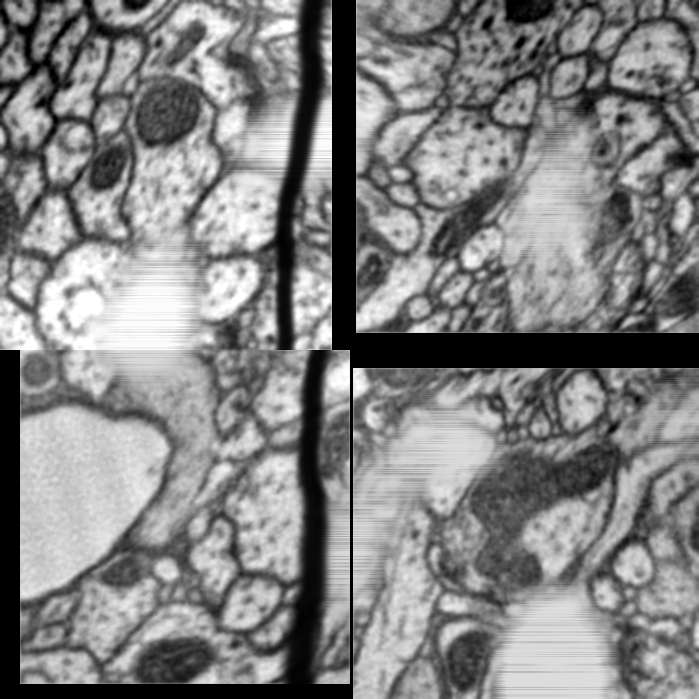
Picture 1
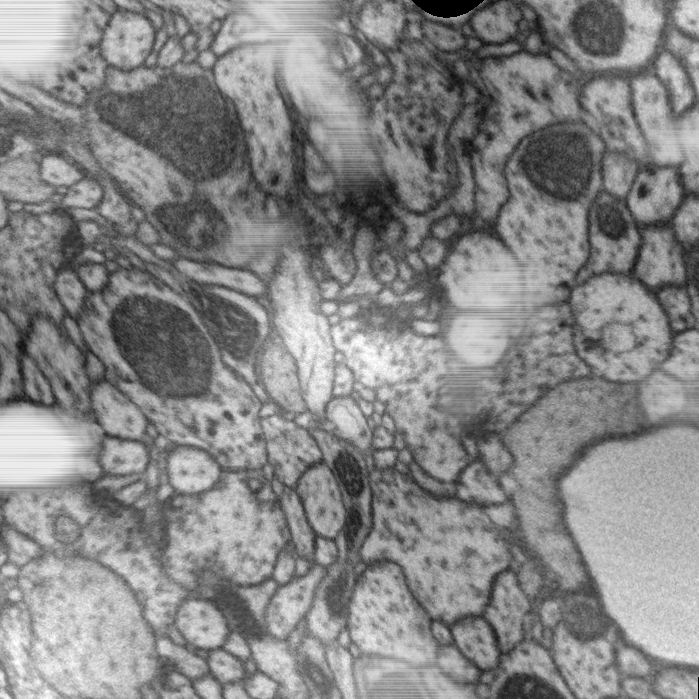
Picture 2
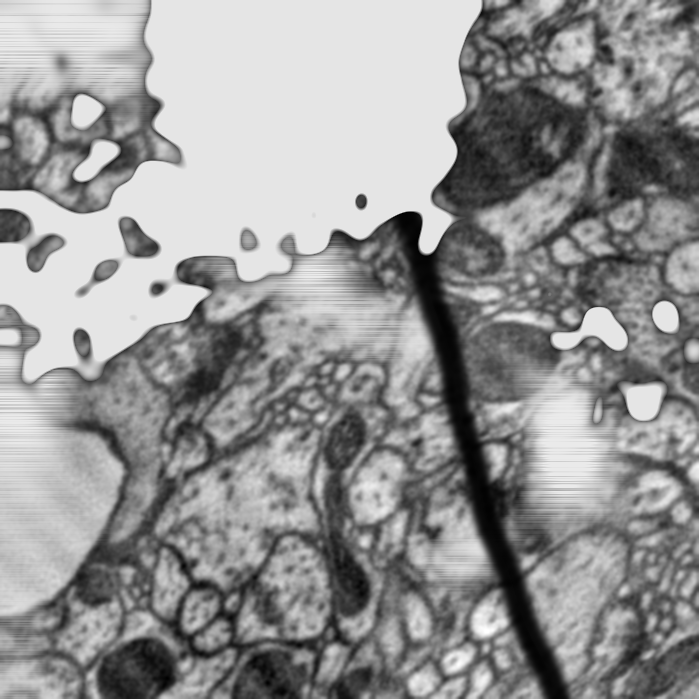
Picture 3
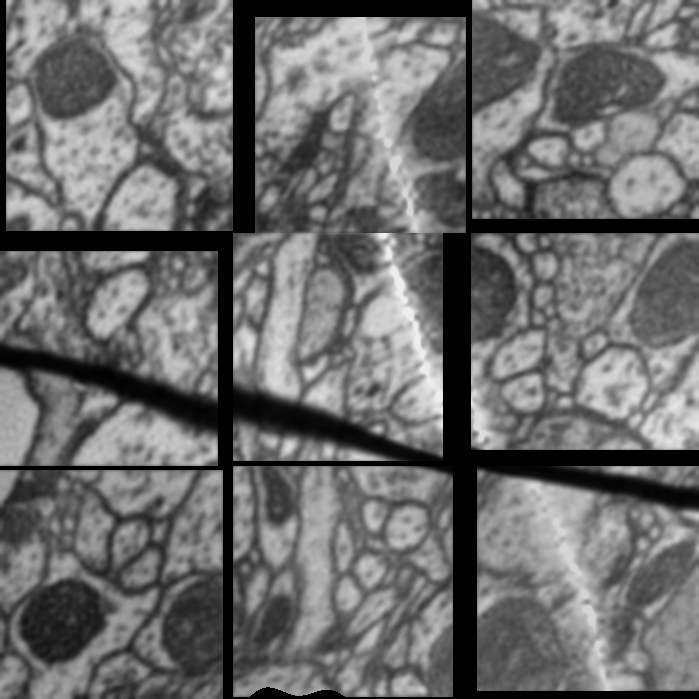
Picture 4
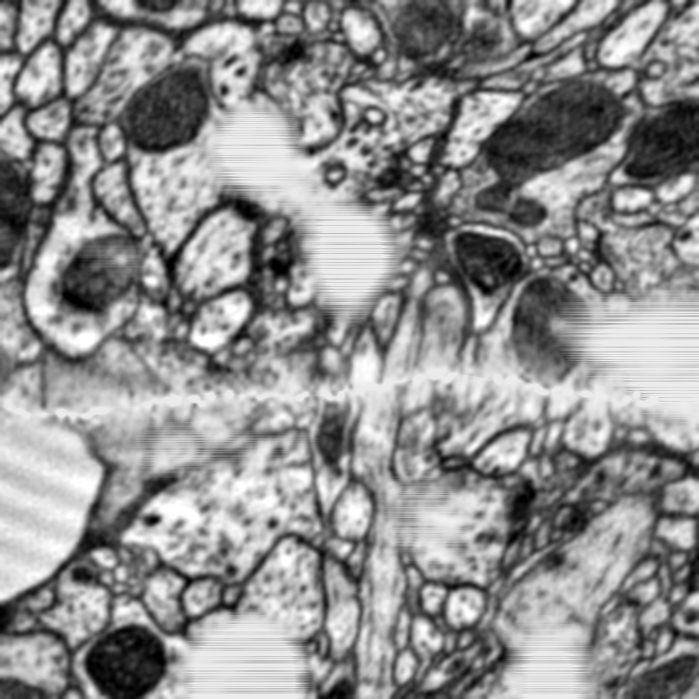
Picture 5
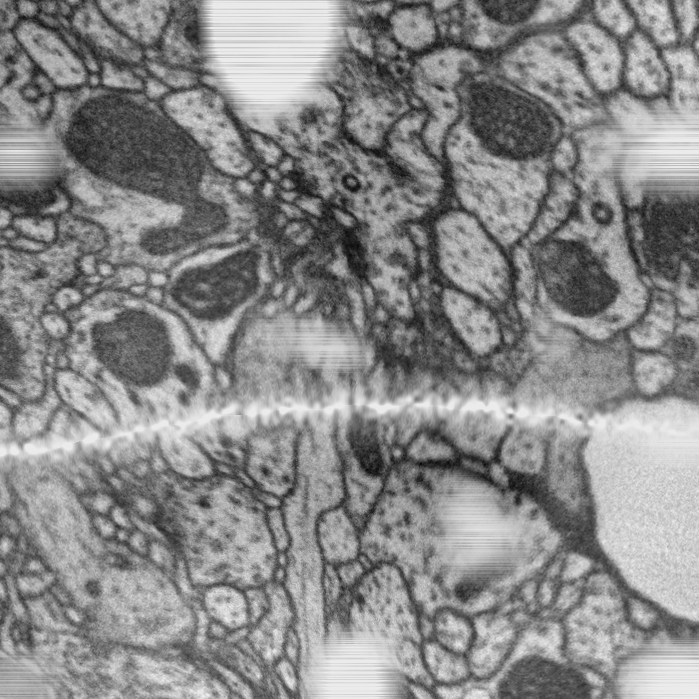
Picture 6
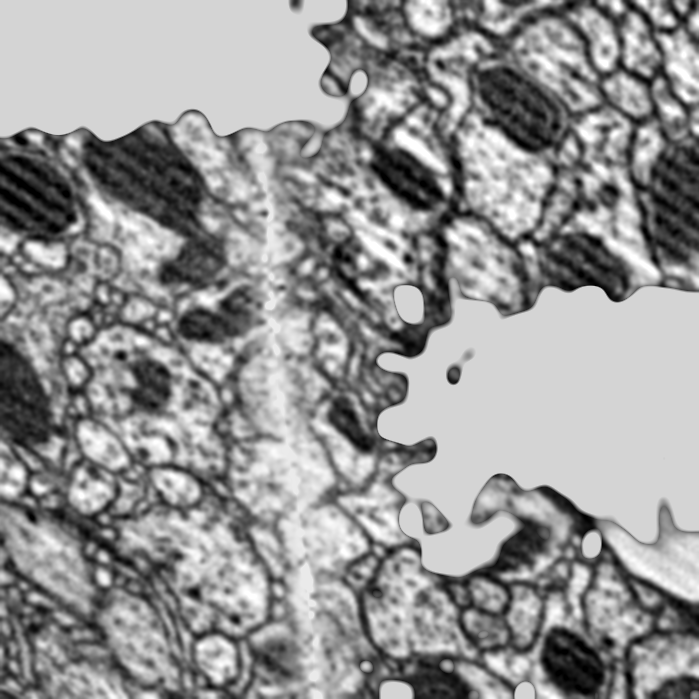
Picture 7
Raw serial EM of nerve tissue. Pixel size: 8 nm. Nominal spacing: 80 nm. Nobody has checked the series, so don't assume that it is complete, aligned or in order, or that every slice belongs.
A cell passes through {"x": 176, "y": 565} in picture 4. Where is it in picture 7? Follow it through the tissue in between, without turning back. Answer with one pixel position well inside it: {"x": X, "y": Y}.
{"x": 409, "y": 612}

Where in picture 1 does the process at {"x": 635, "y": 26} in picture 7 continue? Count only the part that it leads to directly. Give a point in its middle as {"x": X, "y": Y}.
{"x": 26, "y": 115}

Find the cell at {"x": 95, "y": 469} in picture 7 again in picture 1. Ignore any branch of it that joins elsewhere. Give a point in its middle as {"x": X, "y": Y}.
{"x": 566, "y": 78}

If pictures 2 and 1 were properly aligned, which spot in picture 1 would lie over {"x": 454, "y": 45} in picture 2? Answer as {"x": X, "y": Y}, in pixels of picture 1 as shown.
{"x": 267, "y": 5}

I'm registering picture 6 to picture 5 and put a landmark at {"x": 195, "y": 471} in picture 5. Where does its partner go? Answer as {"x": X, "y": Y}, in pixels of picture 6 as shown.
{"x": 493, "y": 486}

